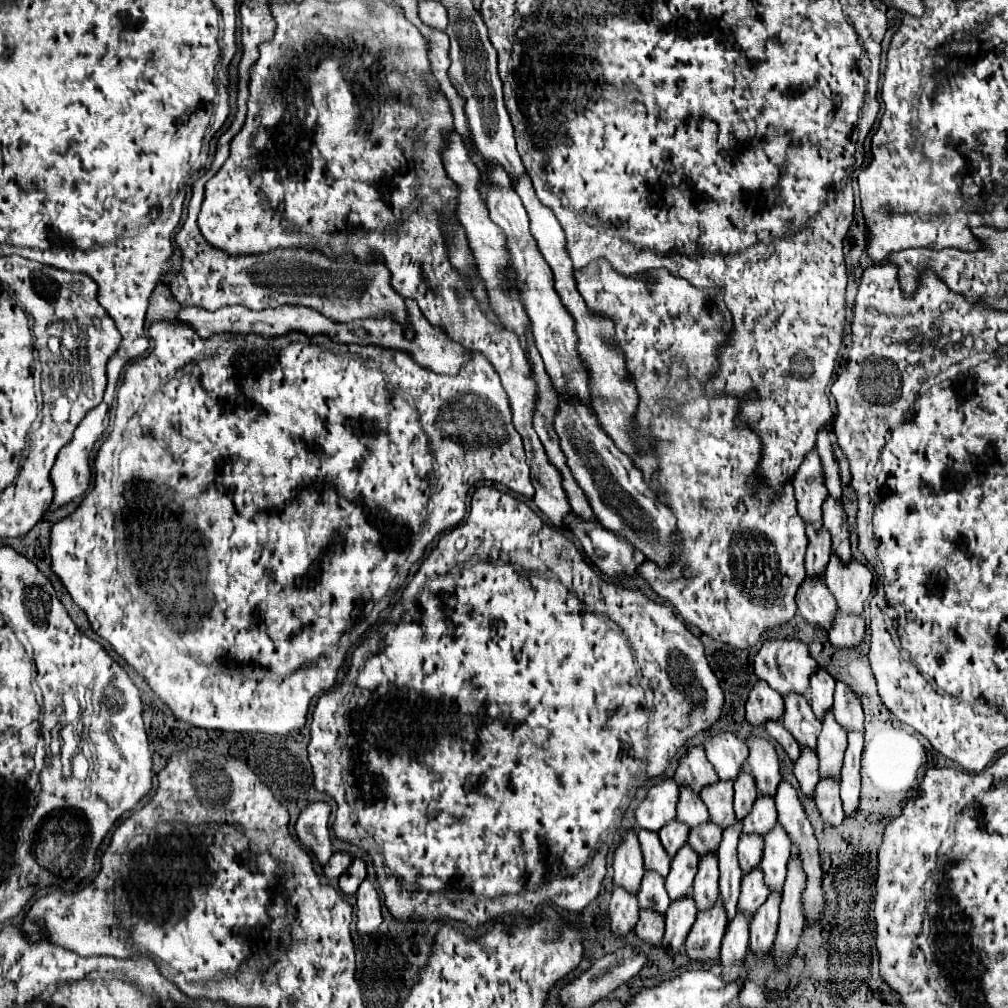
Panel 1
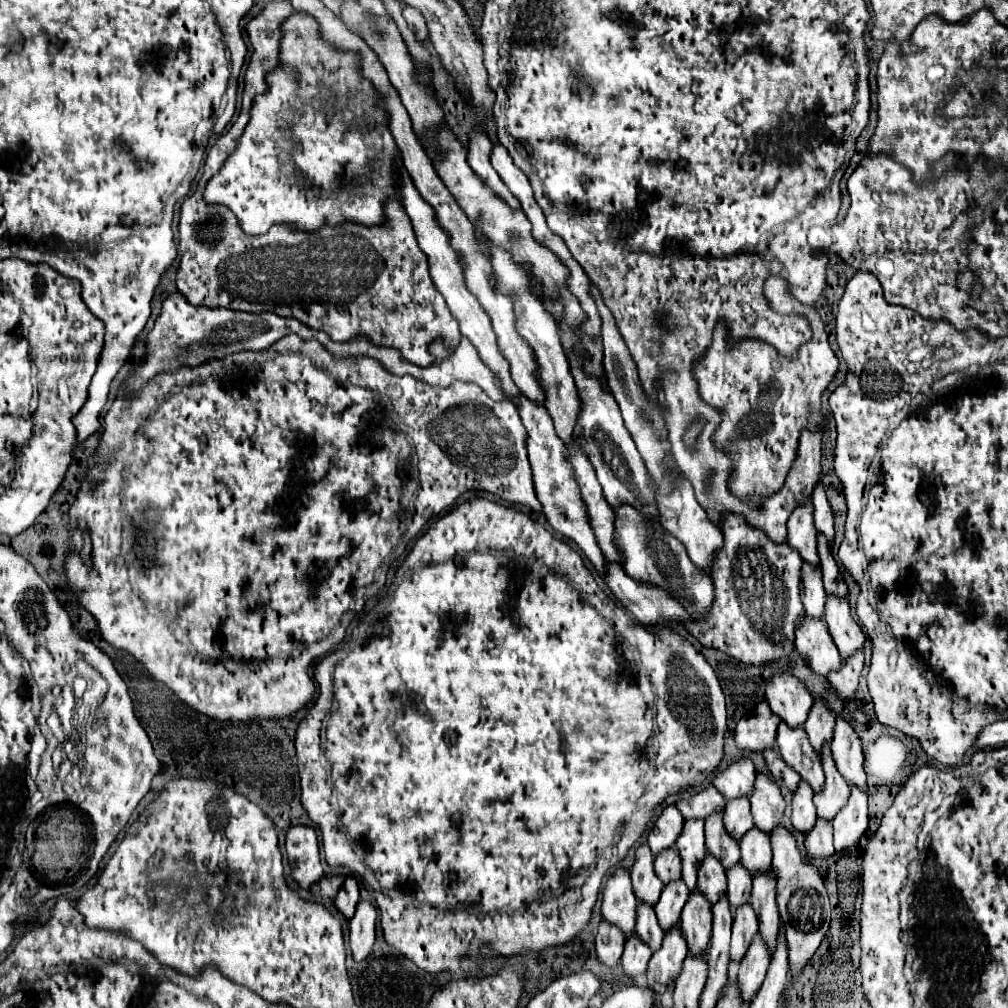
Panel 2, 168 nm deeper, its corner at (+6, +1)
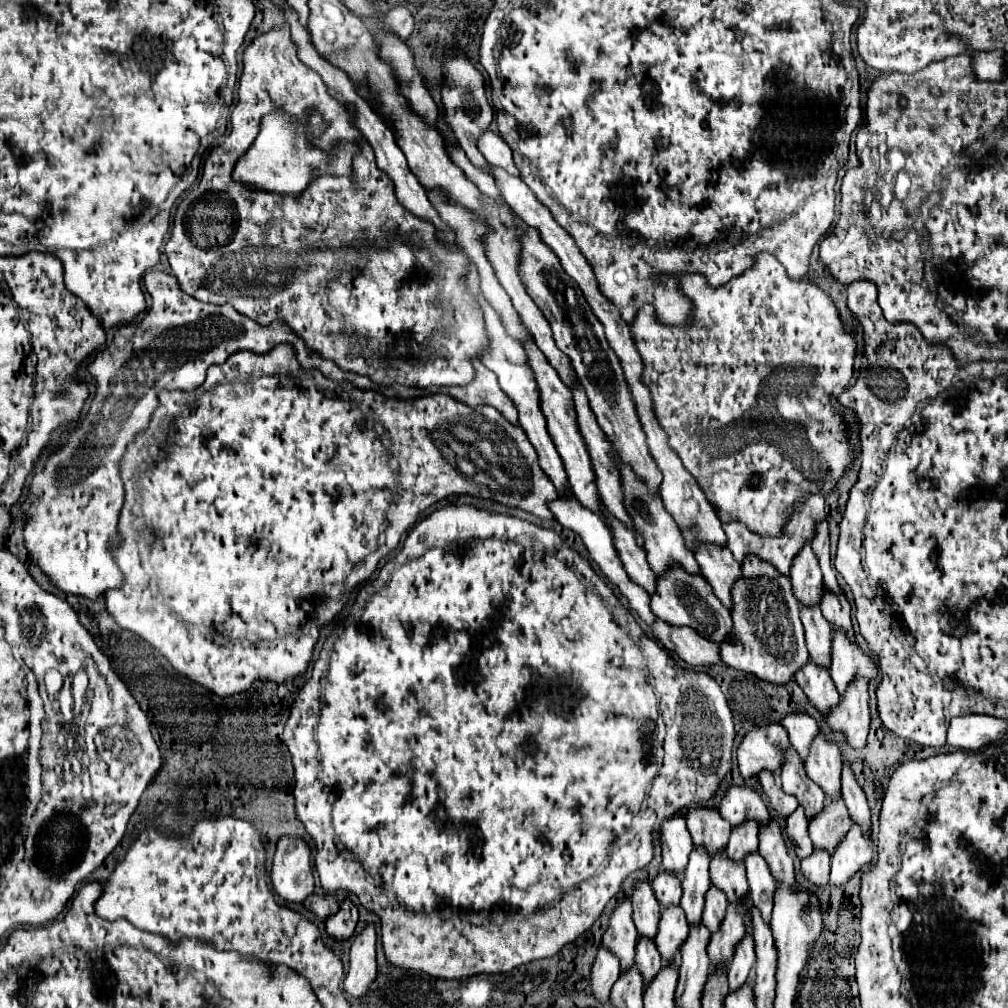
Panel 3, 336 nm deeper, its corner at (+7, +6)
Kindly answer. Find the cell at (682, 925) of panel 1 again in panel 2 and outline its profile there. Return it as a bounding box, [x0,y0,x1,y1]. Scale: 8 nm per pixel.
[646,925,688,995]

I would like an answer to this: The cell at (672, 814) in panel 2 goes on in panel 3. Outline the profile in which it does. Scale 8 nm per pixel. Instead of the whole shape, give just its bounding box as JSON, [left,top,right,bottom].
[661,816,693,876]

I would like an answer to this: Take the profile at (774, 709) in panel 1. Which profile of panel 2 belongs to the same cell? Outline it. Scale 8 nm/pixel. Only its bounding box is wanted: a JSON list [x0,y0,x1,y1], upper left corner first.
[734,701,780,751]

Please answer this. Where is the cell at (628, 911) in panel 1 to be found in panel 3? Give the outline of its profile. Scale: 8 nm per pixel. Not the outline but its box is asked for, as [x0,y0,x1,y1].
[591,946,619,1004]

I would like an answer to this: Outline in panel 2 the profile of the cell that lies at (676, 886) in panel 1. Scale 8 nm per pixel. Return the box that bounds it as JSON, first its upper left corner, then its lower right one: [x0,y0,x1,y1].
[656,879,690,929]

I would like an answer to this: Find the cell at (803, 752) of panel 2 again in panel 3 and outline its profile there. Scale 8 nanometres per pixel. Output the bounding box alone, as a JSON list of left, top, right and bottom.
[781,750,825,820]

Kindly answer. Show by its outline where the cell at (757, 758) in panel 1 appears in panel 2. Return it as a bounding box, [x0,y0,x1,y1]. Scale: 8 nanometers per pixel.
[750,771,786,831]

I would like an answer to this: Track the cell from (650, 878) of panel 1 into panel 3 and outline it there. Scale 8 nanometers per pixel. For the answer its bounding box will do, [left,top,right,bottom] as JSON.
[635,942,661,988]

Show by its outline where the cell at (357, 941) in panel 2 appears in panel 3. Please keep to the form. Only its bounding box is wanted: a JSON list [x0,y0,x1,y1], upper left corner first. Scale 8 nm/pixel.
[343,924,377,998]

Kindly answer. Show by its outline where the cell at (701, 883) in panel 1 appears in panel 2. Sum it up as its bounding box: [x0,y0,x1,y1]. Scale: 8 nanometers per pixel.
[680,887,712,951]

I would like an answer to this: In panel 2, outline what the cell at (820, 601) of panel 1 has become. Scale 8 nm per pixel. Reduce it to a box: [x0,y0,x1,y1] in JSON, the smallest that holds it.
[796,615,840,675]

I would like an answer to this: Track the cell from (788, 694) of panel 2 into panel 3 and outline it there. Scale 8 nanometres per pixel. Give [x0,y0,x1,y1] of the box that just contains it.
[781,714,819,762]

